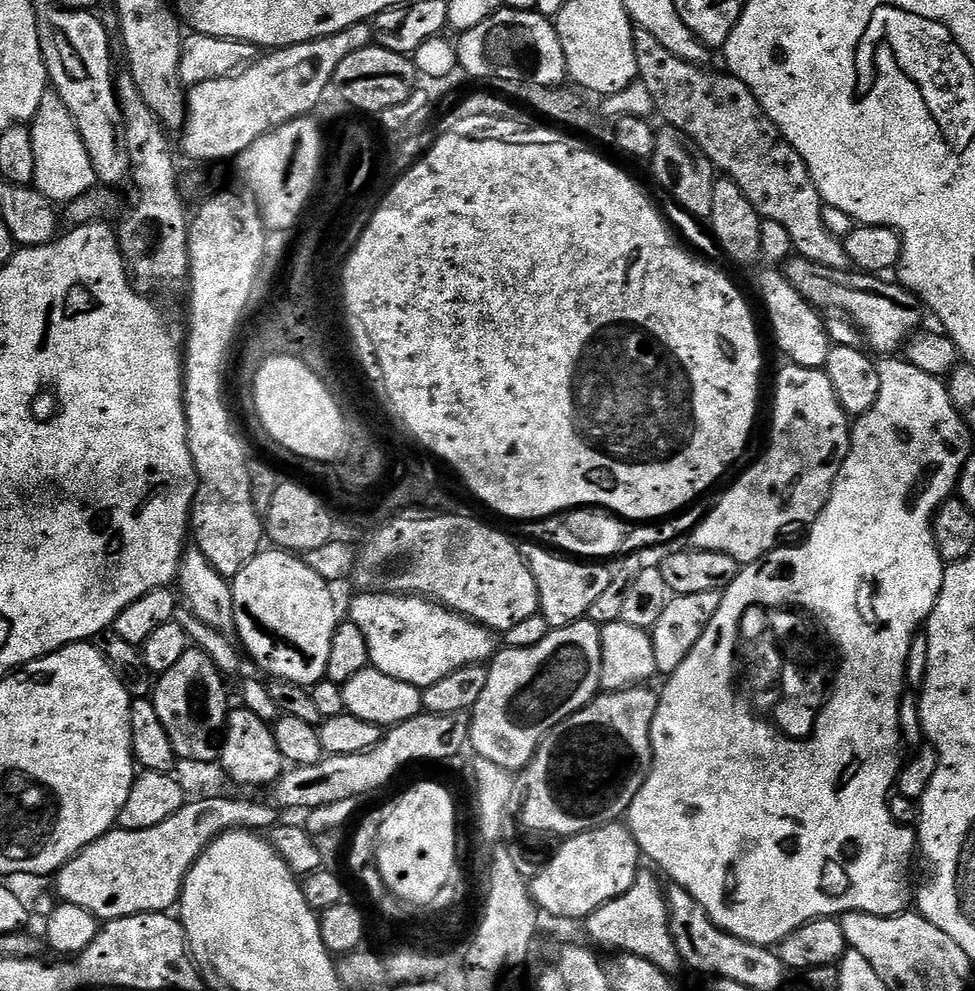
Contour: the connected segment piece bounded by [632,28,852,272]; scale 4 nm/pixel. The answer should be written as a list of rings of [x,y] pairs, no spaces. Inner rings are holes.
[[[636,28],[632,34],[632,41],[636,47],[638,56],[638,76],[650,90],[650,98],[654,98],[654,106],[658,116],[664,119],[663,123],[669,128],[682,130],[694,143],[706,154],[706,158],[712,164],[717,173],[723,174],[727,179],[738,182],[742,194],[754,202],[754,210],[765,221],[773,220],[784,226],[795,255],[804,256],[807,260],[813,260],[818,266],[826,266],[830,270],[849,271],[852,268],[850,258],[844,249],[844,242],[830,230],[826,230],[826,222],[822,222],[822,214],[826,207],[823,198],[818,194],[814,182],[810,178],[810,170],[806,162],[802,162],[802,154],[786,142],[786,138],[774,126],[774,122],[762,110],[758,98],[737,76],[727,71],[711,72],[711,67],[691,64],[666,50],[654,34],[646,34],[646,30]]]

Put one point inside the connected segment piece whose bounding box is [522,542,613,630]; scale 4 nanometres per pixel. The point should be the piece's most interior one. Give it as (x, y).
(567, 587)

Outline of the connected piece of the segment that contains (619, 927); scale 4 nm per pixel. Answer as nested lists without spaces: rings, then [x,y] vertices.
[[[641,871],[626,894],[591,912],[583,921],[582,927],[598,947],[605,948],[608,952],[655,960],[661,970],[669,974],[675,973],[676,967],[681,967],[682,959],[670,923],[670,905],[665,889],[660,889],[659,882],[648,872]]]

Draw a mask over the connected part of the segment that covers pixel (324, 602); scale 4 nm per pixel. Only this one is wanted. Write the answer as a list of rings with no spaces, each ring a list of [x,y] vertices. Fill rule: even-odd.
[[[261,550],[237,576],[231,577],[234,602],[234,626],[243,651],[265,672],[265,677],[285,684],[297,684],[306,689],[326,677],[326,661],[330,659],[330,642],[338,623],[336,600],[329,581],[310,570],[307,559],[283,550]]]

